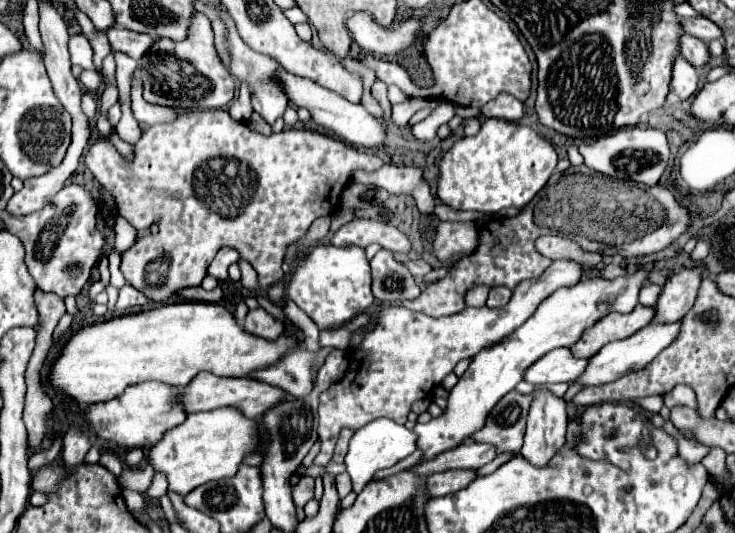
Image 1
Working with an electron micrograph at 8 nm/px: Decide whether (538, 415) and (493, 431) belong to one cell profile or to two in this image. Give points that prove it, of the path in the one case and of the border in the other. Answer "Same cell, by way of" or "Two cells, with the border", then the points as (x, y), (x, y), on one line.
Two cells, with the border (520, 454), (521, 447), (524, 443), (526, 420), (528, 417), (528, 412), (532, 401), (532, 397), (530, 395)

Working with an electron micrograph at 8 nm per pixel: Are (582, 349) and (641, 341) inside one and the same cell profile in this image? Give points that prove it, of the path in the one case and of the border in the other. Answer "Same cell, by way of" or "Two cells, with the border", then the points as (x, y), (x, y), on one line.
Two cells, with the border (588, 360), (594, 354), (599, 353), (605, 345), (613, 341), (632, 337), (637, 331), (644, 329), (654, 322)

